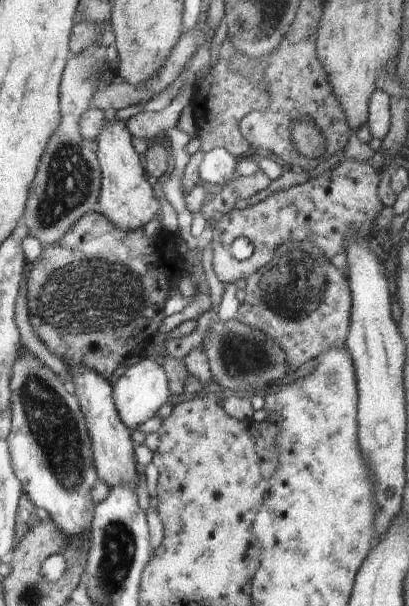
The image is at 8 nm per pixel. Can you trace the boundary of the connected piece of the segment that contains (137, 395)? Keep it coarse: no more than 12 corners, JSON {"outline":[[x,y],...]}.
{"outline":[[145,359],[112,384],[130,431],[171,393],[161,363]]}

